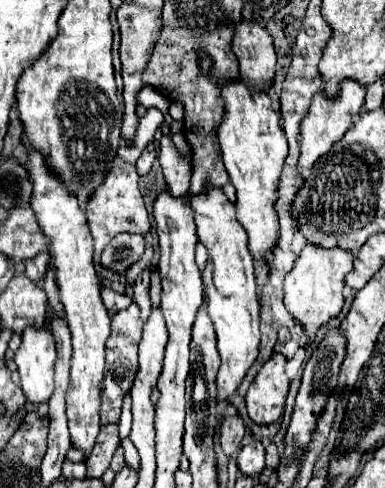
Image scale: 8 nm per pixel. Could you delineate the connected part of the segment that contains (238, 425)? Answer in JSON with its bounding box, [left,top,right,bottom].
[219,415,245,457]

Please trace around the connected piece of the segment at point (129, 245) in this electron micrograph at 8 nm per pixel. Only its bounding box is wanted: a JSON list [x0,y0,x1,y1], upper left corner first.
[105,233,145,273]

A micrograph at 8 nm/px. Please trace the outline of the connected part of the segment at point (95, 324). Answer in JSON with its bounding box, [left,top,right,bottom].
[27,151,109,461]

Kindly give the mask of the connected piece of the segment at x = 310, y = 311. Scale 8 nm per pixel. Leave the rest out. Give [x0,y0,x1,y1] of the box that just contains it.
[285,243,353,339]

